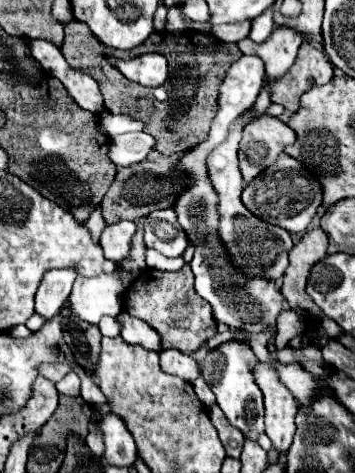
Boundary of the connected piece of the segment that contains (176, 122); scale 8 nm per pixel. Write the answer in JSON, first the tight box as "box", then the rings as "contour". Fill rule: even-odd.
{"box":[60,21,242,155],"contour":[[[70,21],[64,25],[66,37],[64,45],[60,47],[68,65],[90,75],[100,85],[100,91],[104,95],[104,107],[110,113],[116,115],[130,115],[132,119],[140,119],[146,123],[146,133],[152,133],[156,137],[154,149],[158,149],[164,155],[174,155],[180,151],[188,151],[196,147],[200,141],[206,141],[210,133],[210,121],[214,119],[218,111],[218,85],[224,77],[226,69],[242,57],[242,51],[236,43],[224,43],[214,39],[212,35],[198,33],[198,31],[182,31],[178,35],[172,35],[168,31],[152,33],[144,45],[132,49],[132,51],[116,51],[108,49],[106,45],[100,45],[96,41],[94,33],[84,25],[82,21]],[[142,53],[162,53],[168,59],[168,79],[162,85],[162,89],[168,93],[166,101],[158,101],[154,95],[154,89],[142,87],[138,83],[128,81],[118,67],[110,63],[110,57],[114,59],[134,59]]]}

